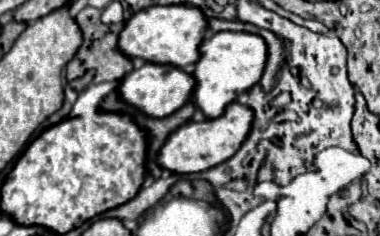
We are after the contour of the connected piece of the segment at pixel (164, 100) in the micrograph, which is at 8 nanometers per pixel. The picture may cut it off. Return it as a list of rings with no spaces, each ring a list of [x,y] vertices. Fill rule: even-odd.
[[[146,62],[144,66],[132,70],[130,74],[126,74],[122,78],[118,92],[122,94],[122,100],[140,108],[144,114],[154,116],[154,118],[164,118],[164,116],[176,112],[178,108],[182,108],[192,98],[194,76],[184,72],[178,66],[158,66],[158,64]]]

